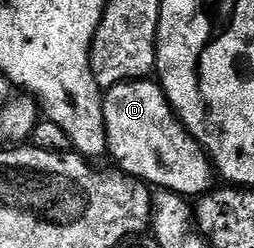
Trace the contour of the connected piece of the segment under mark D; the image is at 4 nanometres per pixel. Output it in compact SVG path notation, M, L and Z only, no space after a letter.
M155 80L122 82L110 87L103 95L103 123L107 129L107 154L116 162L118 169L131 178L147 183L148 187L172 190L184 196L203 196L212 189L213 167L207 151L186 130L169 104L163 87Z

